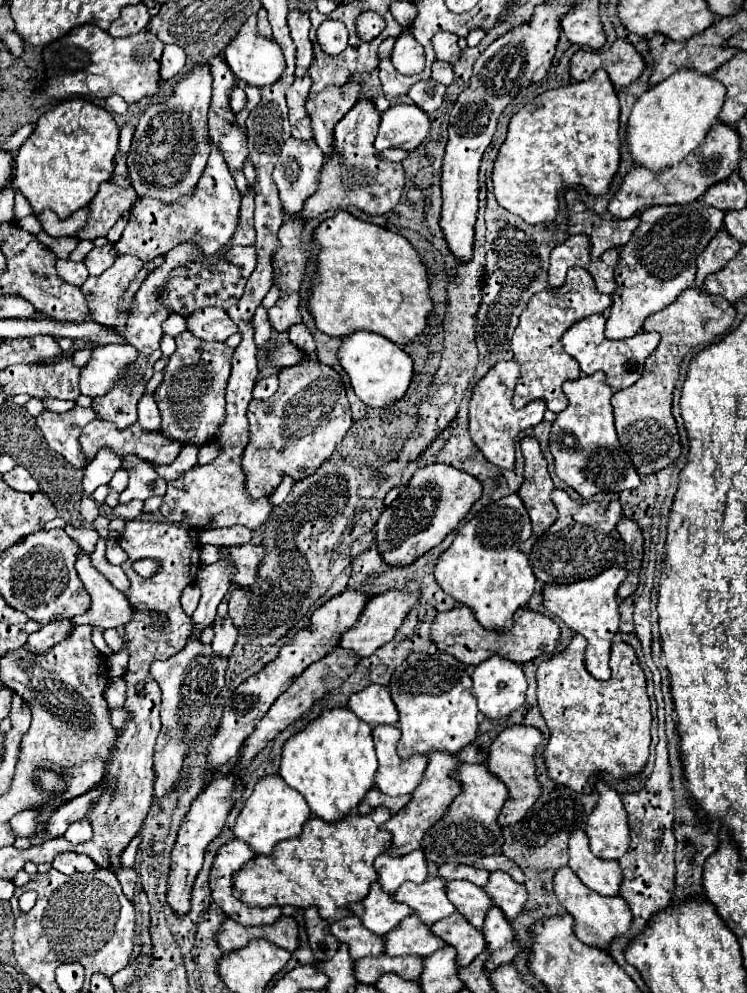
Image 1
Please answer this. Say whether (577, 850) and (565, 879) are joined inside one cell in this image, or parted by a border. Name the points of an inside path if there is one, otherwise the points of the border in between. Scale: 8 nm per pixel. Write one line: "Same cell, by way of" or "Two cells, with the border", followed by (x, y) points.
Two cells, with the border (567, 866), (592, 891), (605, 896), (619, 896)

